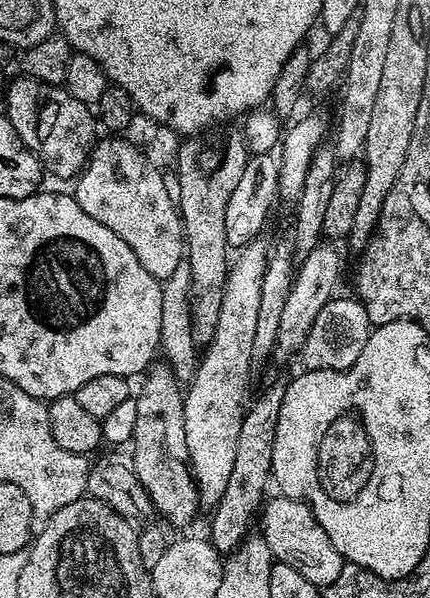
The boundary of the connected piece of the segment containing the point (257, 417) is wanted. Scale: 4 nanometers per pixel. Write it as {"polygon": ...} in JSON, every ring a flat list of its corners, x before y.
{"polygon":[[285,382,274,383,258,400,251,402,240,425,240,437,236,440,236,461,232,464,232,474,228,476,228,486,224,489,224,497,212,508,214,515,210,519,208,540,219,553,236,550,251,530,250,517,263,502,262,494,266,491,266,483,271,482,272,449,276,437,276,421,280,417,280,405,284,405]]}

